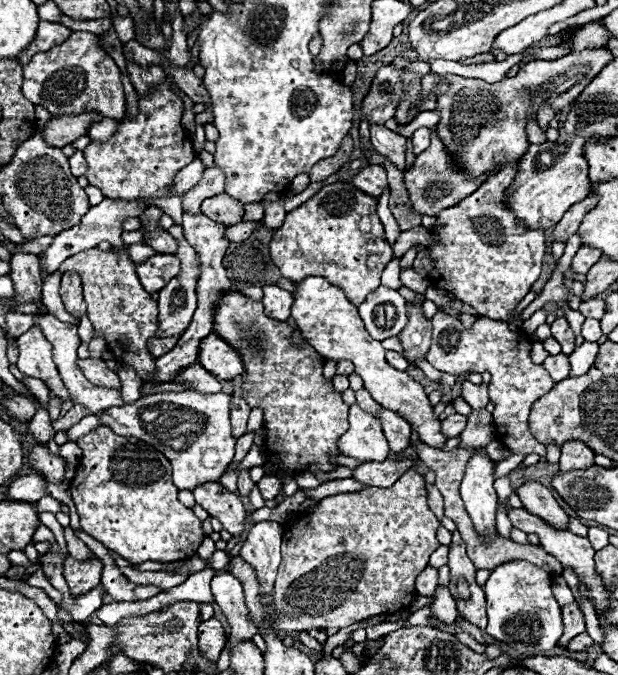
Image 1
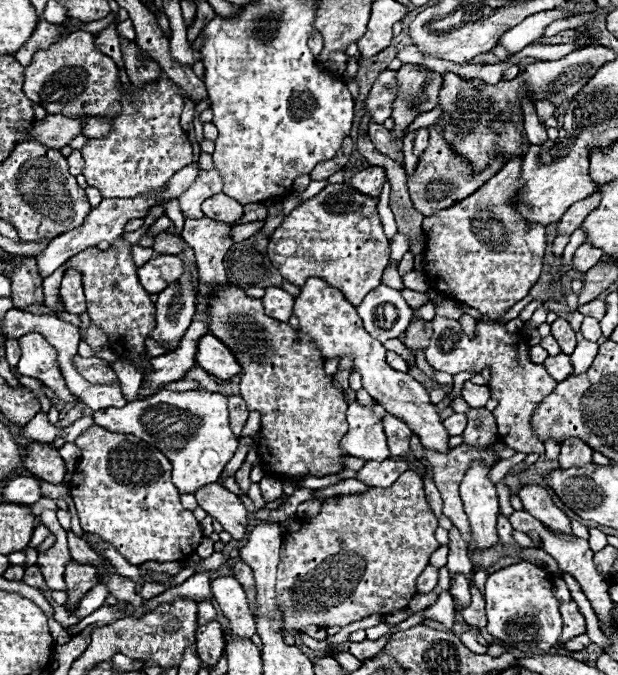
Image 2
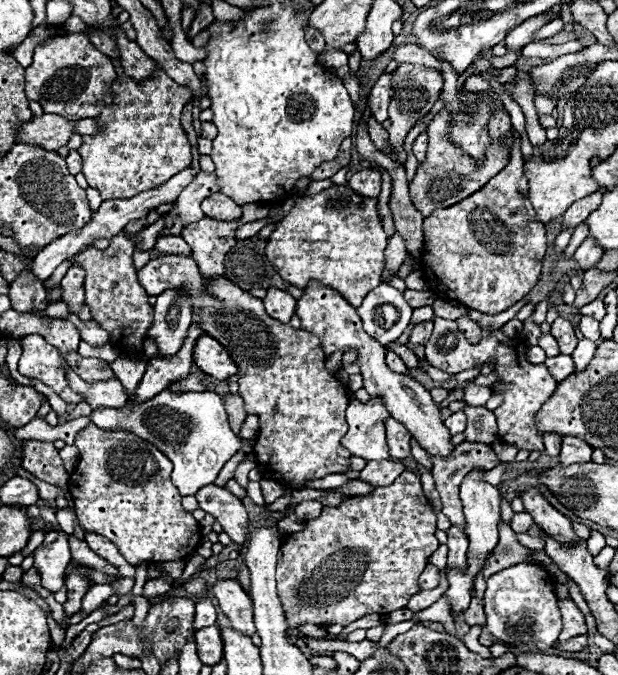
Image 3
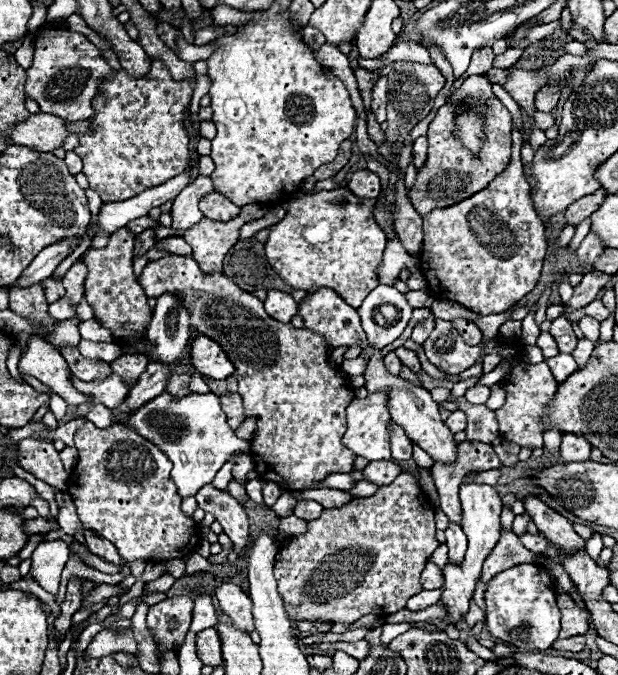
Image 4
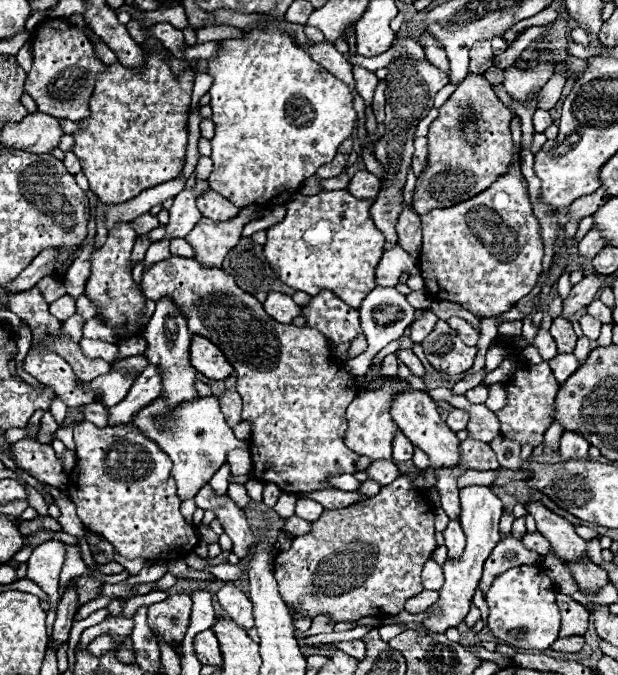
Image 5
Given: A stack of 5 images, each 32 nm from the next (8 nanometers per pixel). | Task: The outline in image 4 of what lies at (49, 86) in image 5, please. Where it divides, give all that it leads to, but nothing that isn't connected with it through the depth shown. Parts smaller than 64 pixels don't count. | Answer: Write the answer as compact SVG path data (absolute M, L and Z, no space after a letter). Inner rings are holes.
M44 24L44 34L34 48L34 62L26 70L26 94L40 104L42 112L68 122L86 120L96 114L92 100L98 96L102 80L108 76L112 76L112 66L84 34L70 32L64 24Z

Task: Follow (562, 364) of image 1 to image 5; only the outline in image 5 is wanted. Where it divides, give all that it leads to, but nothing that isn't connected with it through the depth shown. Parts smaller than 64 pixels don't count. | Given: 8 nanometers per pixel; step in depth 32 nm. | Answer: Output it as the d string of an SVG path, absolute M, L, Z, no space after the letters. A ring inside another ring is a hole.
M558 354L548 364L560 384L566 382L566 378L570 378L570 374L574 374L574 370L578 370L578 366L580 366L574 354Z

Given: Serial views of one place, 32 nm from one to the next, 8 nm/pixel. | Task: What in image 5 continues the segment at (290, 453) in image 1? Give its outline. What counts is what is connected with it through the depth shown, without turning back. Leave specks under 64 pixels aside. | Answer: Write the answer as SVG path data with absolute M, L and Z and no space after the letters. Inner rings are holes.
M170 256L162 262L156 262L154 266L146 268L144 274L142 274L142 290L144 290L144 296L150 298L150 300L160 300L162 296L170 296L186 314L188 318L188 330L192 334L200 334L208 340L212 340L228 358L228 362L234 366L236 374L238 374L238 394L242 396L242 418L244 420L250 420L252 422L252 438L250 438L250 452L252 452L252 466L254 466L254 478L260 480L260 482L274 482L280 486L280 490L284 492L290 492L290 494L296 494L296 492L314 492L314 490L322 490L322 488L330 488L328 486L328 478L330 476L336 476L336 474L354 474L356 472L356 460L358 460L358 454L354 454L350 448L344 446L344 432L346 432L346 418L344 418L344 412L346 412L346 406L356 398L356 386L354 386L354 376L350 372L346 372L346 368L340 364L336 364L332 360L332 348L328 348L326 344L326 338L324 338L324 348L322 348L322 334L314 328L296 328L294 324L280 324L276 322L274 318L270 318L262 304L248 292L240 290L234 282L232 276L228 276L224 270L206 270L202 268L194 258L182 258L182 256Z

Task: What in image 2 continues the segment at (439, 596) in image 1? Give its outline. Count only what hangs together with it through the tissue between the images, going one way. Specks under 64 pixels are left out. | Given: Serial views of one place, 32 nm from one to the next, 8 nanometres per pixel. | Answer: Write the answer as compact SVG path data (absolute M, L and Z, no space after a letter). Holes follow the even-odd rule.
M448 590L438 594L438 600L428 608L428 614L426 614L428 620L438 620L446 628L454 626L454 616L456 616L456 610L454 610L454 602L450 602Z

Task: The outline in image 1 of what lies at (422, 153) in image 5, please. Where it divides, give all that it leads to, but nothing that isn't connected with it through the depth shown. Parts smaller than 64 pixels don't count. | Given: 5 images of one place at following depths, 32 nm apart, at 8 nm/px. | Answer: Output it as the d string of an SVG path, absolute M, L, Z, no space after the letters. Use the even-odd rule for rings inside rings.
M418 128L412 134L412 150L414 150L414 154L420 154L430 146L430 134L432 134L430 128Z

